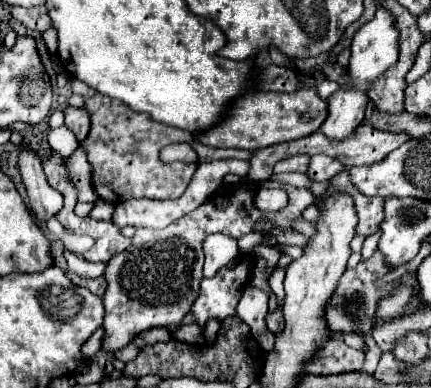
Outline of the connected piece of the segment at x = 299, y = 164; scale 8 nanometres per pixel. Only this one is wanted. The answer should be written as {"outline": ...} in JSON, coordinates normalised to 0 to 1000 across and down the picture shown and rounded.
{"outline":[[[682,399],[682,405],[668,405],[668,410],[659,410],[659,415],[645,415],[645,420],[636,425],[636,446],[640,446],[640,451],[659,443],[710,446],[715,420],[719,420],[719,405],[715,405],[715,399]]]}

